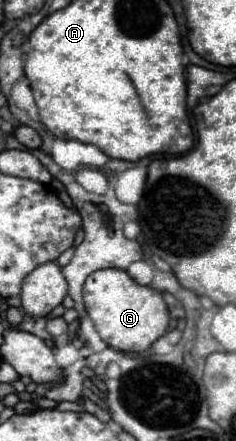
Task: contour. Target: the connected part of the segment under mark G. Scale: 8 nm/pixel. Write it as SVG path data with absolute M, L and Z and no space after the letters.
M105 268L91 274L83 288L83 300L99 336L115 350L143 352L167 332L169 310L161 292L151 286L137 284L125 270Z

